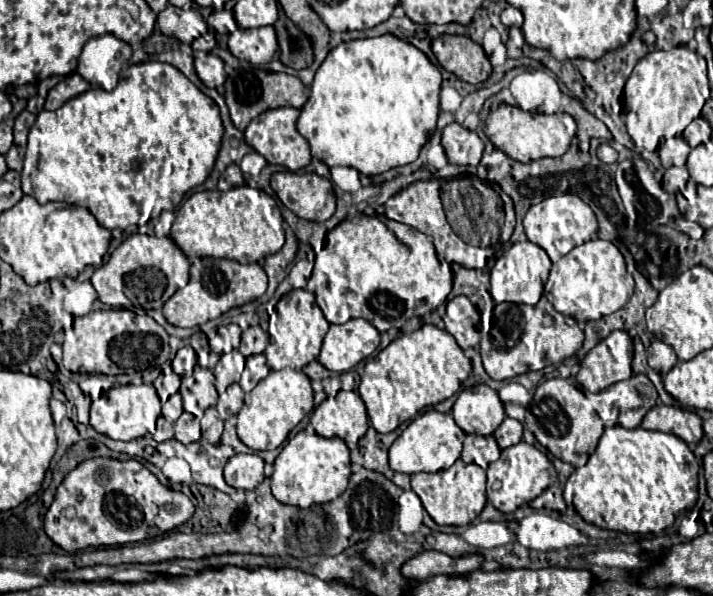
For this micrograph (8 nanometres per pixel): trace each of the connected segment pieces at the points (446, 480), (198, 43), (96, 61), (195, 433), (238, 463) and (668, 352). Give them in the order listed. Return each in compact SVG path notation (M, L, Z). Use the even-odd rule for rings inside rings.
M461 459L453 463L449 469L437 473L415 473L411 475L411 487L423 501L423 507L433 517L437 525L469 525L473 523L485 507L485 471L471 463L463 463Z
M208 31L205 35L196 39L191 47L193 50L200 50L204 52L211 51L216 45L215 33Z
M107 33L101 37L93 37L83 45L75 71L91 85L111 91L117 85L119 71L129 61L129 57L131 47L115 35Z
M183 413L177 421L175 421L175 439L181 443L193 443L201 439L200 421L191 415L191 413Z
M239 453L225 463L225 481L235 489L255 489L263 479L265 461L257 453Z
M655 340L647 349L647 362L653 371L657 371L659 375L665 375L671 371L671 367L675 367L677 355L669 345Z

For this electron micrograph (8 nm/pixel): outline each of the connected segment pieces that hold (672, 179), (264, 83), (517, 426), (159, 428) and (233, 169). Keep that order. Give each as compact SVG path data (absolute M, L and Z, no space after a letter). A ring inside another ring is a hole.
M686 166L668 168L662 179L662 187L670 194L683 192L689 179Z
M243 65L241 69L229 71L229 77L225 81L225 101L233 119L233 125L237 129L245 129L251 119L255 119L259 113L267 111L267 109L275 109L275 107L295 107L301 109L305 105L309 97L309 89L293 75L287 73L273 73L273 71L265 71L253 65Z
M507 417L497 427L497 431L493 433L493 437L497 439L497 443L499 443L501 449L507 449L507 447L511 447L511 445L515 445L515 443L519 443L523 439L523 425L517 419Z
M160 416L156 423L153 439L158 443L162 443L172 438L174 438L173 425L166 421L163 416Z
M231 163L231 165L225 169L223 177L219 179L217 189L219 189L219 191L227 191L232 187L237 187L237 185L243 185L243 183L245 183L245 181L243 181L241 169L239 169L235 163Z

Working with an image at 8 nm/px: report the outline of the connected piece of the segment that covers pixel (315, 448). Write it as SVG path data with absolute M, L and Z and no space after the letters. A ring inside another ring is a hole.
M311 427L299 431L277 455L275 471L271 475L271 491L277 501L295 505L295 507L311 507L315 503L329 503L337 499L345 489L351 475L349 449L339 437L319 437Z

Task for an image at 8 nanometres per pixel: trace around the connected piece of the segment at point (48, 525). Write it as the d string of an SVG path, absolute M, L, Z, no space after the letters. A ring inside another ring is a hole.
M97 457L97 459L85 459L79 463L73 471L67 473L67 477L61 481L61 485L55 491L55 499L51 507L45 513L43 525L45 533L63 547L69 553L87 549L87 547L103 547L103 545L125 545L125 543L135 543L143 541L147 537L159 537L185 521L191 519L195 513L195 505L181 493L165 487L147 467L143 467L135 459L107 459L107 457Z

